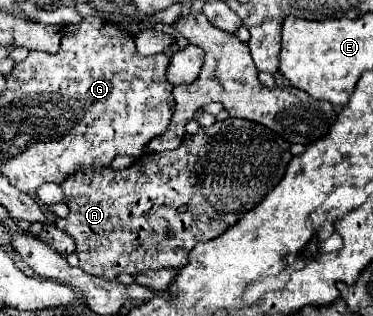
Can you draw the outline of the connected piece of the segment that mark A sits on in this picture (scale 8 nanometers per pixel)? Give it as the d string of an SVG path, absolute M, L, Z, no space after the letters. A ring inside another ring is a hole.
M227 118L209 128L199 128L195 134L185 134L181 146L175 150L143 154L125 170L107 166L69 174L61 184L69 214L67 218L57 218L55 226L73 236L79 268L87 274L115 280L119 272L137 274L141 270L181 268L197 242L217 238L245 212L255 208L283 178L289 160L289 144L279 134L249 120ZM181 206L185 206L185 212L177 212Z

